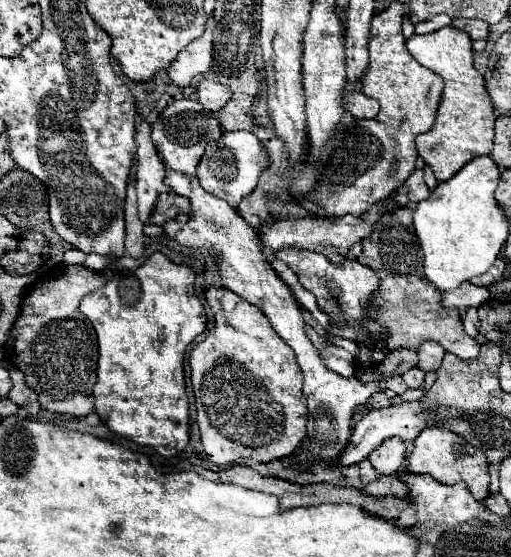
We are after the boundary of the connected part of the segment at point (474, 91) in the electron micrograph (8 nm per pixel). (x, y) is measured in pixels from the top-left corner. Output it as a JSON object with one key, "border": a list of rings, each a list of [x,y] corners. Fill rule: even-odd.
{"border":[[[453,26],[439,28],[429,34],[413,34],[407,40],[407,50],[423,66],[433,70],[445,80],[443,98],[437,110],[435,124],[429,132],[417,136],[419,156],[433,168],[439,182],[449,180],[463,164],[471,162],[477,156],[491,154],[493,150],[493,122],[495,112],[491,98],[485,90],[483,76],[473,66],[473,48],[471,38]]]}

